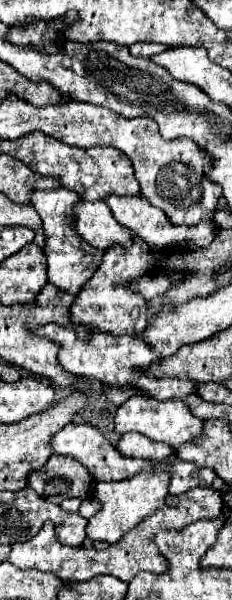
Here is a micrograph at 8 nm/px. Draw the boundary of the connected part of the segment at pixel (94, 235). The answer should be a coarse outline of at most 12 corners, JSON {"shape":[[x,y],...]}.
{"shape":[[77,201],[77,235],[101,251],[129,247],[133,233],[105,201]]}

